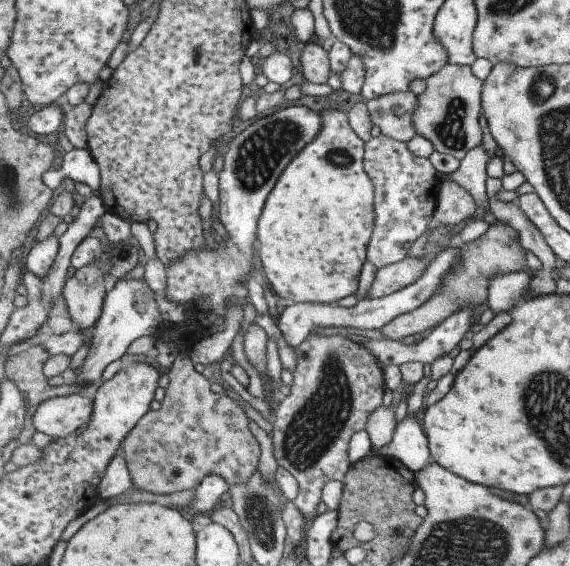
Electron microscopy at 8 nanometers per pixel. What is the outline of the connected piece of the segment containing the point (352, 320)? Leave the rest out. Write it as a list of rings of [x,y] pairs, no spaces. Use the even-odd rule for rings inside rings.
[[[458,247],[445,248],[437,254],[424,271],[423,277],[420,277],[416,283],[396,294],[381,298],[365,298],[352,308],[340,307],[334,304],[322,304],[321,302],[296,302],[288,303],[285,310],[280,315],[280,321],[277,323],[282,331],[285,341],[296,349],[313,333],[316,329],[358,329],[358,331],[376,331],[382,330],[388,326],[390,321],[400,315],[415,311],[423,307],[428,300],[434,298],[438,291],[443,289],[447,276],[463,265],[463,251]]]

